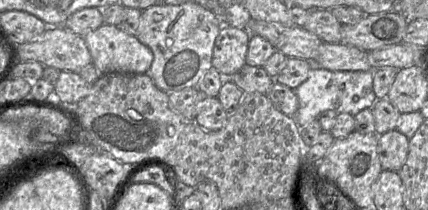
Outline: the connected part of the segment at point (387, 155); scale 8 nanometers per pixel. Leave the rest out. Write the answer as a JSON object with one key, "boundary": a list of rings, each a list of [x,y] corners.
{"boundary":[[[398,129],[378,135],[377,153],[383,170],[400,170],[407,158],[409,141]]]}

